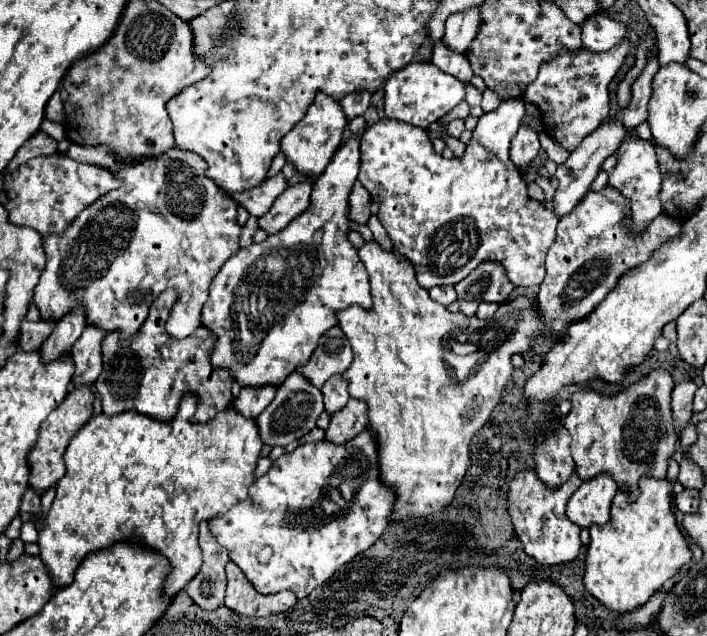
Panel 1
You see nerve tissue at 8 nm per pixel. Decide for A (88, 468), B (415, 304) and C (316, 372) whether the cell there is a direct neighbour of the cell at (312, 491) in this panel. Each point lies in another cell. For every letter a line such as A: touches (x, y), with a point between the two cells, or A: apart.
A: touches (235, 503)
B: touches (379, 473)
C: apart

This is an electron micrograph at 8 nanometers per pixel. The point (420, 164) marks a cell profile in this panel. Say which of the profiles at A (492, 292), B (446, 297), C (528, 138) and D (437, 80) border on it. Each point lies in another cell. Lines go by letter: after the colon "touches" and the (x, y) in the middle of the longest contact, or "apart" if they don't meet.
A: touches (487, 261)
B: touches (441, 285)
C: touches (509, 151)
D: touches (405, 122)

